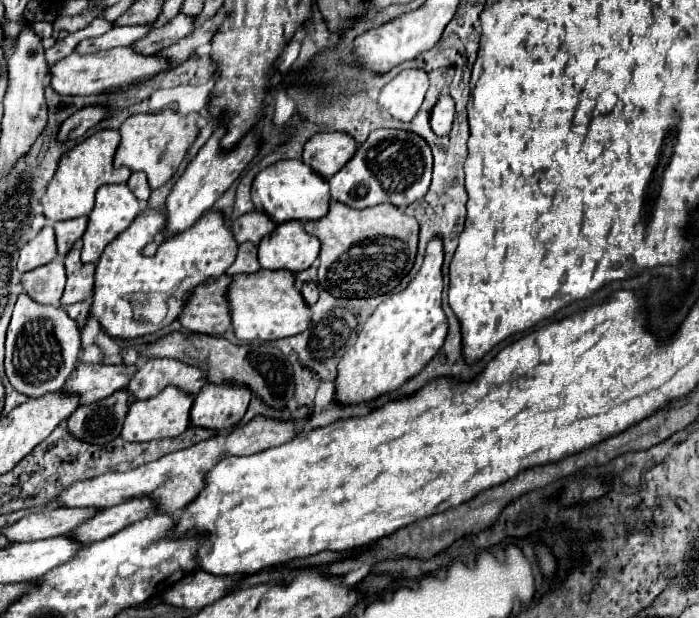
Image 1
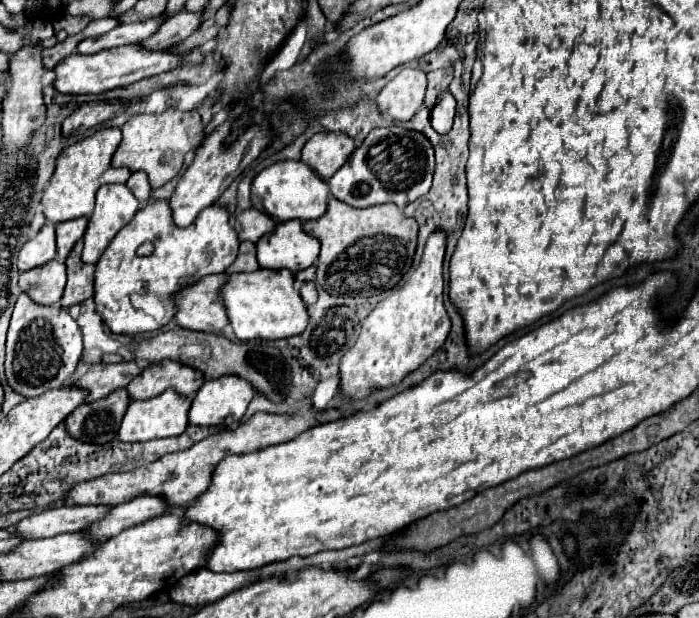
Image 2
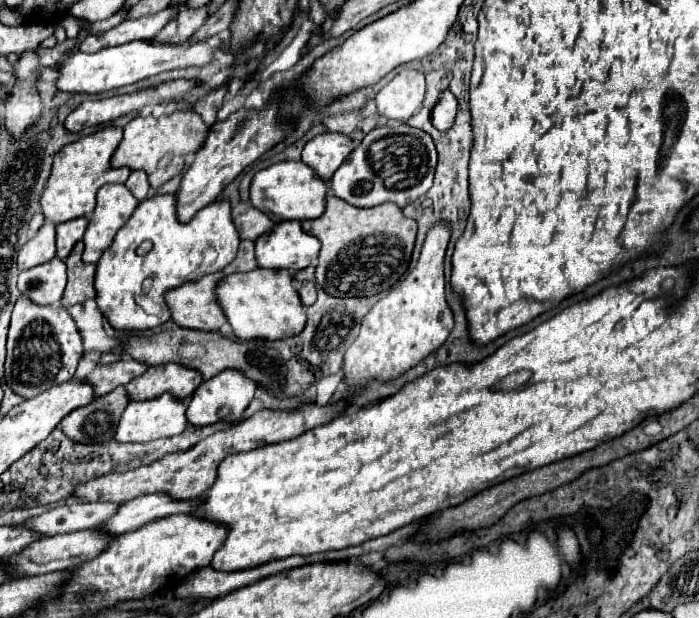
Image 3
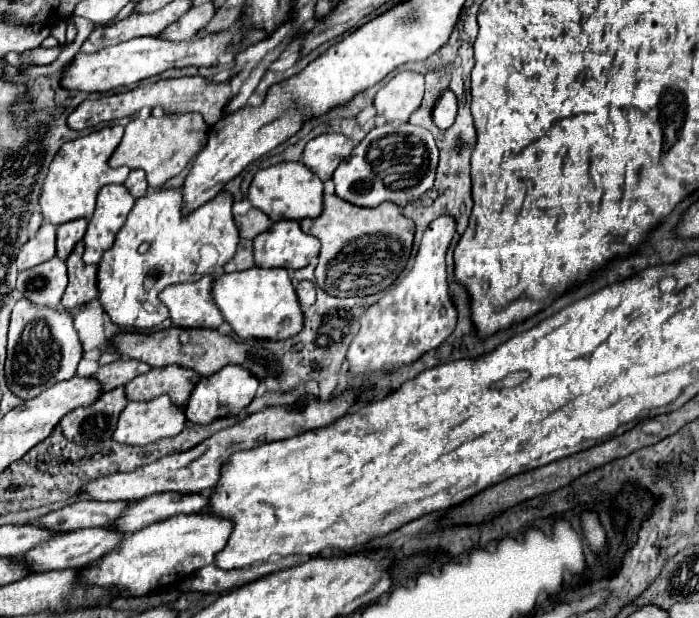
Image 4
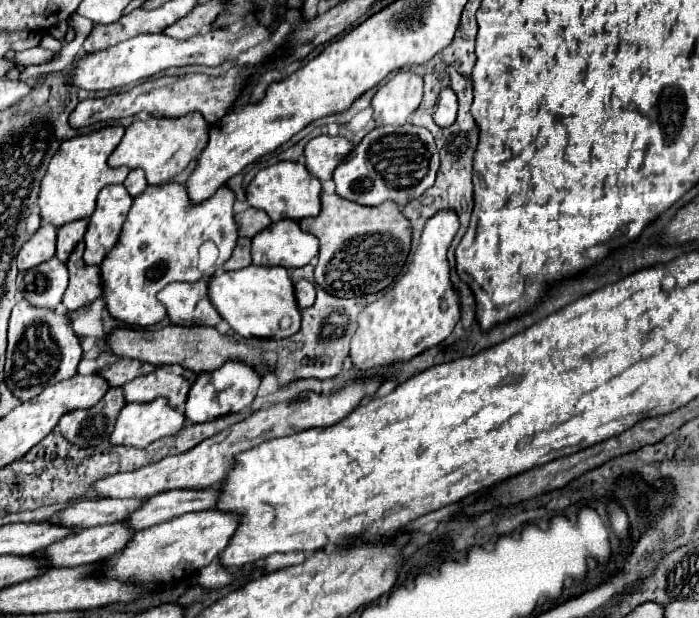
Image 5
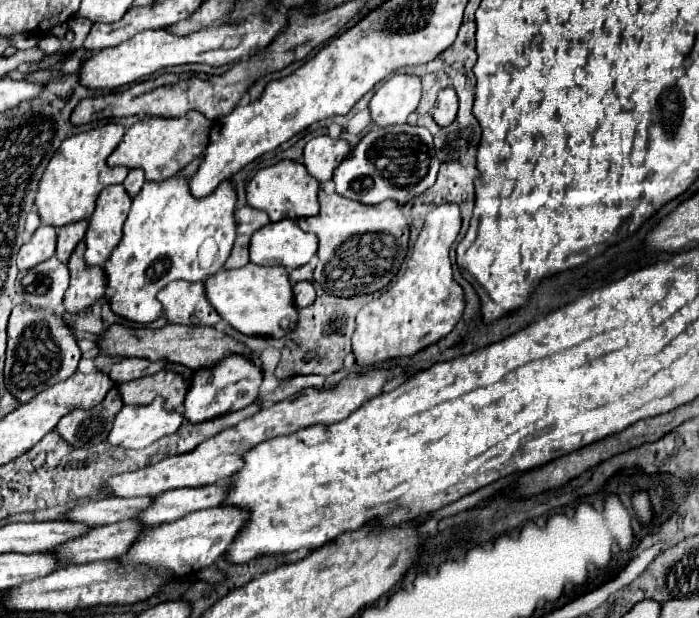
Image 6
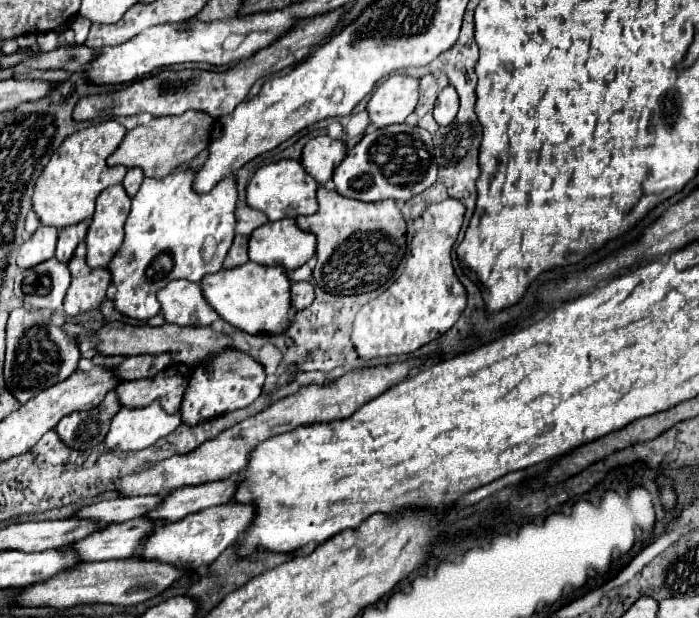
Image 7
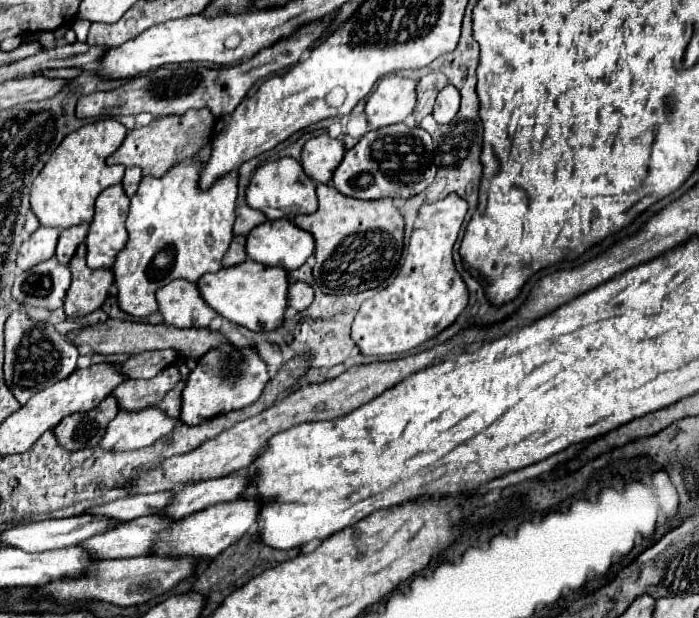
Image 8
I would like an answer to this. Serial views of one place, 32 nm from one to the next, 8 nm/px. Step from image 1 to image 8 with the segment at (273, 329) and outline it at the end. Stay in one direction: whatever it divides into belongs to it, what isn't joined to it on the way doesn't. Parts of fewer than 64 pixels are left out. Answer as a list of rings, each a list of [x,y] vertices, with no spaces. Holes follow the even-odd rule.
[[[246,260],[244,264],[220,268],[214,274],[204,274],[196,284],[210,308],[214,308],[226,320],[242,324],[250,330],[272,330],[278,328],[284,320],[284,312],[288,308],[288,274],[284,268],[262,266],[258,262]]]

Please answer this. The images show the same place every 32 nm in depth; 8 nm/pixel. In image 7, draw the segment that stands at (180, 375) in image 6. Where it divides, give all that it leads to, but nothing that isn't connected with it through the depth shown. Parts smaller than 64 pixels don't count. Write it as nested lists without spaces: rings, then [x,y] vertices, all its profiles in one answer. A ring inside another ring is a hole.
[[[172,362],[154,378],[120,382],[116,386],[116,394],[124,408],[144,408],[158,400],[168,414],[178,414],[190,374],[192,370],[186,364]]]

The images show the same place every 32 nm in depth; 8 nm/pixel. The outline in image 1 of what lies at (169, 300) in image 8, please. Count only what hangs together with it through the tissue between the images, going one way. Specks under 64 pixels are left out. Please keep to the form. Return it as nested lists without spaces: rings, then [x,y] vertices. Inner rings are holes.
[[[222,274],[192,290],[178,316],[178,322],[184,330],[220,336],[230,326],[228,302],[224,296],[230,280],[232,278],[228,274]]]

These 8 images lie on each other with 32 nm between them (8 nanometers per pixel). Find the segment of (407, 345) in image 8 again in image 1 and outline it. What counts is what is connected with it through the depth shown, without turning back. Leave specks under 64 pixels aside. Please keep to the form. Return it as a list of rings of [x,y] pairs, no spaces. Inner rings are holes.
[[[432,238],[426,248],[422,268],[408,286],[390,294],[364,322],[356,344],[342,356],[336,378],[336,398],[344,404],[358,404],[378,394],[396,390],[410,376],[418,374],[424,364],[442,348],[448,334],[448,320],[442,310],[442,238]]]

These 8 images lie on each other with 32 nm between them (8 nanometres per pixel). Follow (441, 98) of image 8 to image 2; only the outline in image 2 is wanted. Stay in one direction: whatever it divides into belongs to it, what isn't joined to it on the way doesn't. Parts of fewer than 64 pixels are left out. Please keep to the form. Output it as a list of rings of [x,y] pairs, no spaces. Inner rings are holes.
[[[442,92],[438,104],[432,108],[432,128],[440,134],[446,134],[452,128],[454,114],[456,114],[456,98],[452,98],[450,92]]]

